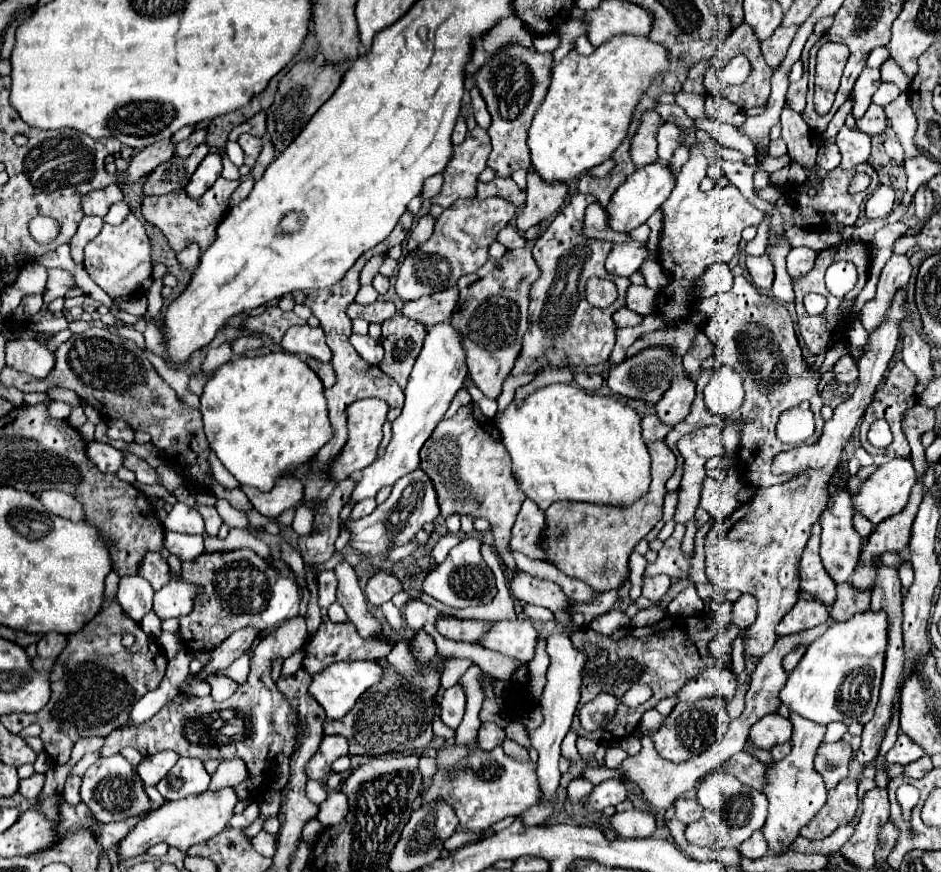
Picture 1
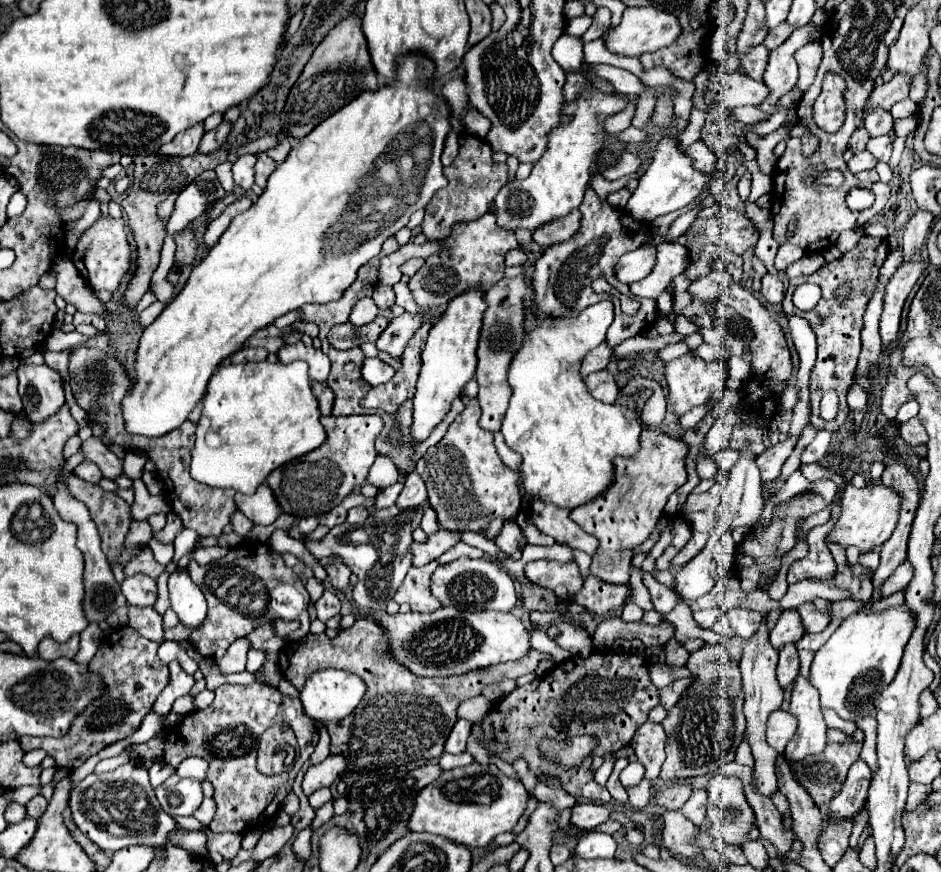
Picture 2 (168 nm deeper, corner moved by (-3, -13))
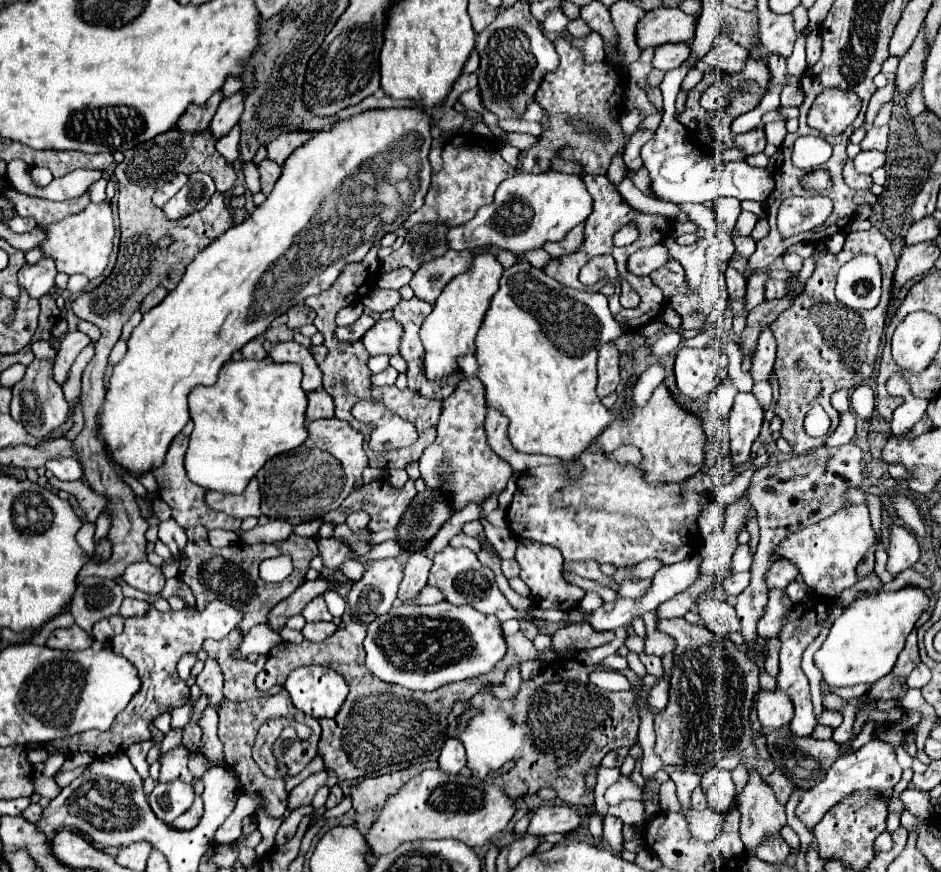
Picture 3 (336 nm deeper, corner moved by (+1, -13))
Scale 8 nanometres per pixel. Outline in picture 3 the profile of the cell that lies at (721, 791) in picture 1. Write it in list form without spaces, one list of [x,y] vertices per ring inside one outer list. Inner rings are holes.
[[[710,768],[704,776],[702,776],[702,790],[706,794],[708,800],[708,808],[714,812],[724,814],[736,796],[736,786],[732,782],[732,776],[728,770],[720,770],[720,768]]]

